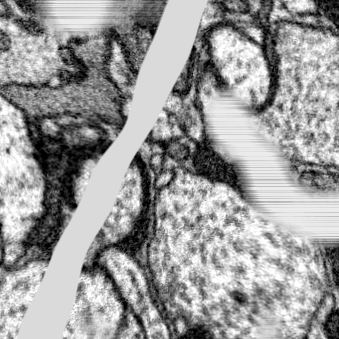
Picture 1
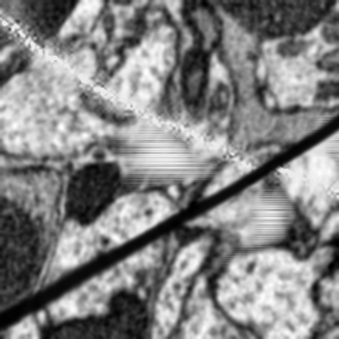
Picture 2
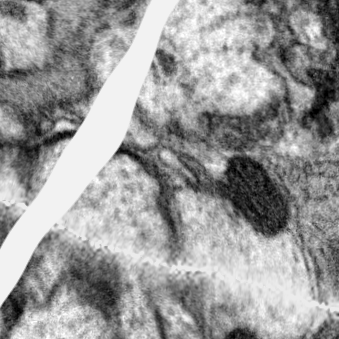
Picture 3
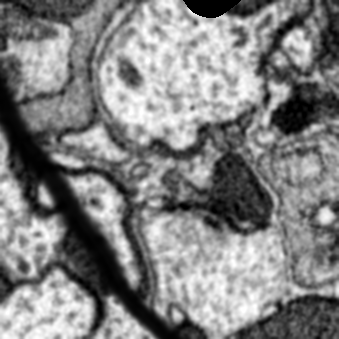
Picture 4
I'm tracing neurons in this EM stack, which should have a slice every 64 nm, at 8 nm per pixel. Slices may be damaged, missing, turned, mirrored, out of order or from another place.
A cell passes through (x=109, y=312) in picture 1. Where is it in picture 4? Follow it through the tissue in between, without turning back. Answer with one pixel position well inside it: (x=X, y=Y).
(x=42, y=319)

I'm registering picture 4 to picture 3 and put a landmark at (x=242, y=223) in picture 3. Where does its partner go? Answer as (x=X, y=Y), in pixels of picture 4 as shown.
(x=223, y=226)

